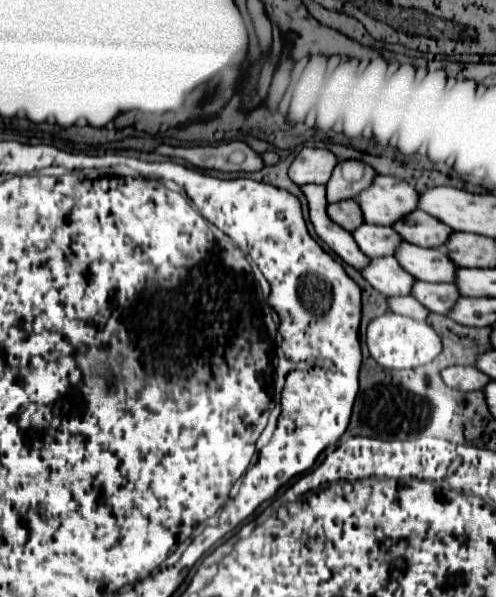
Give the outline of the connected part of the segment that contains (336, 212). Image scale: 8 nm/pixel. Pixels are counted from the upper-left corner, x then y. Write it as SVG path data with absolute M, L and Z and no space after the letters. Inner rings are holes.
M342 200L342 202L336 202L336 204L328 204L326 212L336 224L340 224L348 232L352 232L354 228L358 228L364 222L360 206L354 200L346 200L346 202Z

